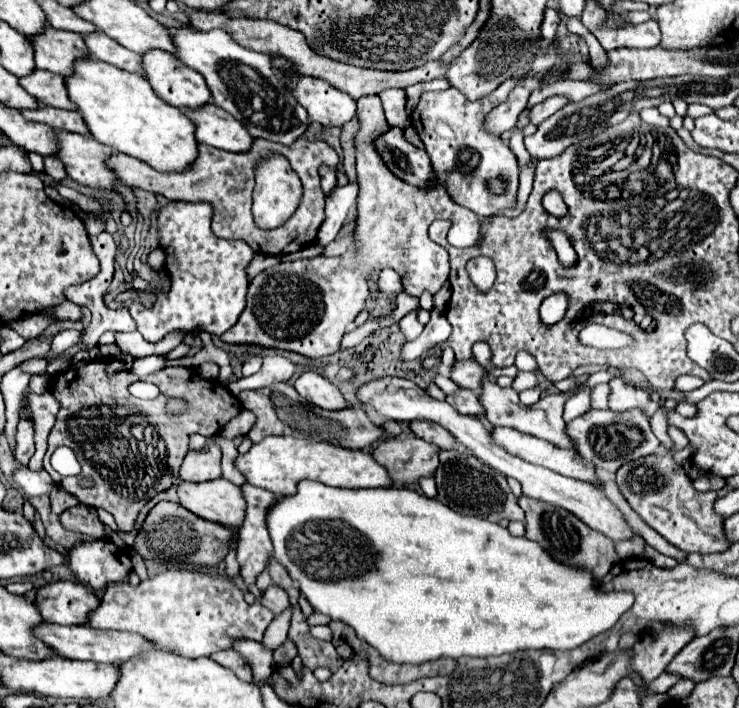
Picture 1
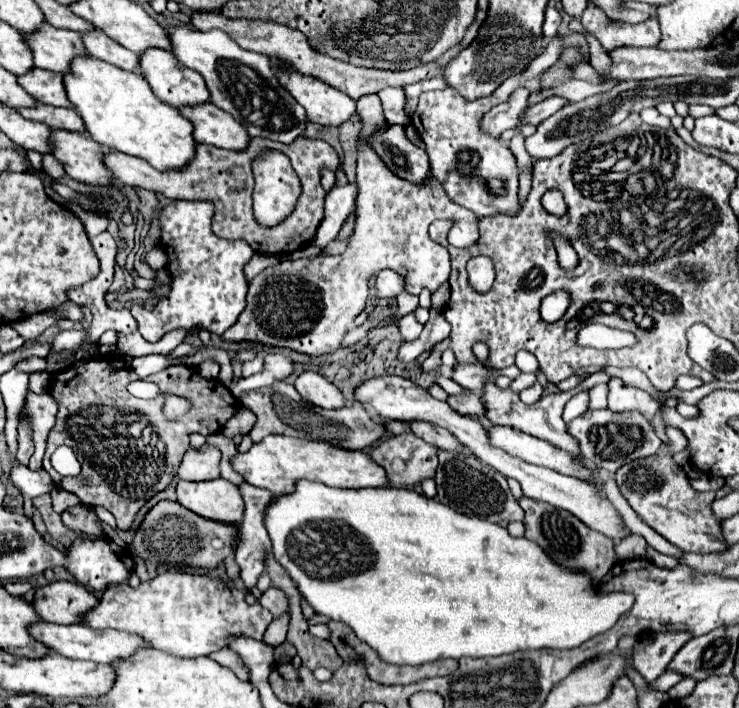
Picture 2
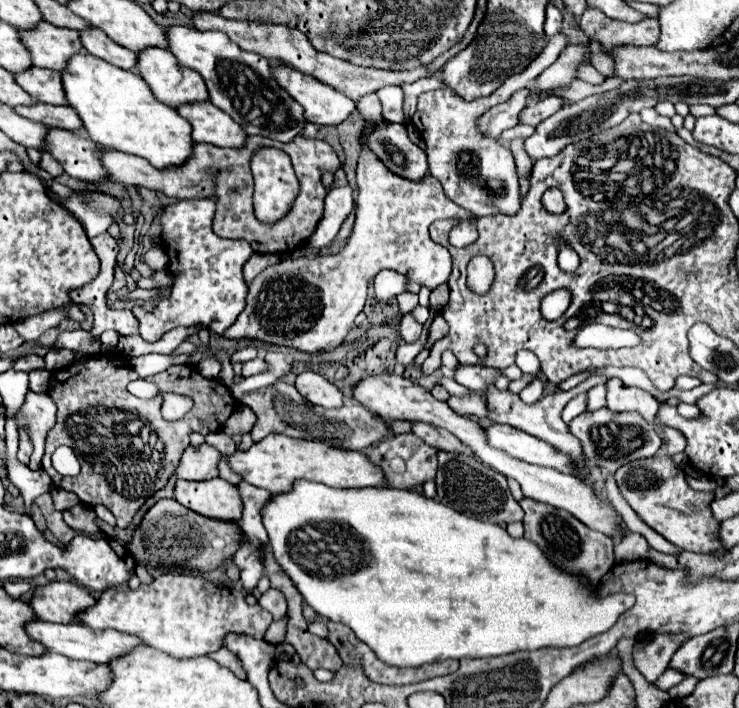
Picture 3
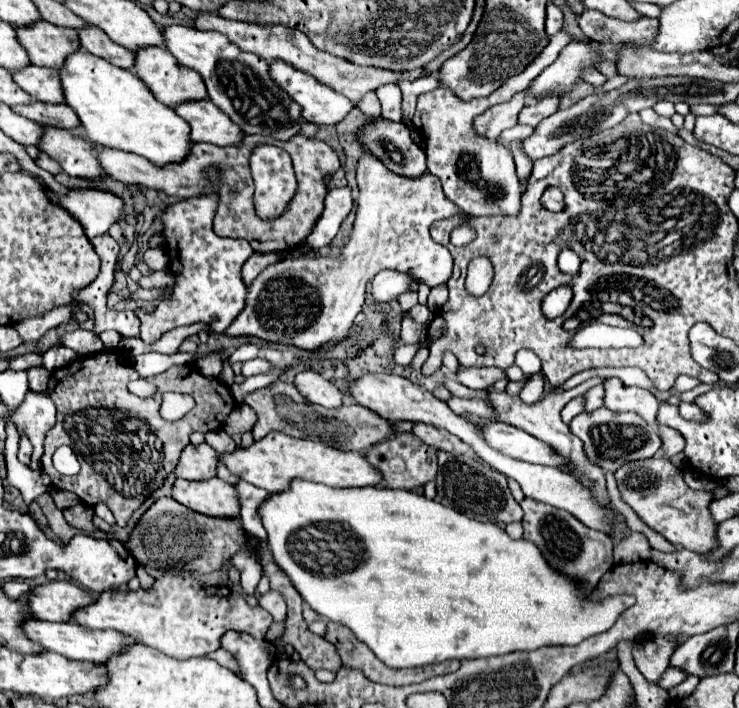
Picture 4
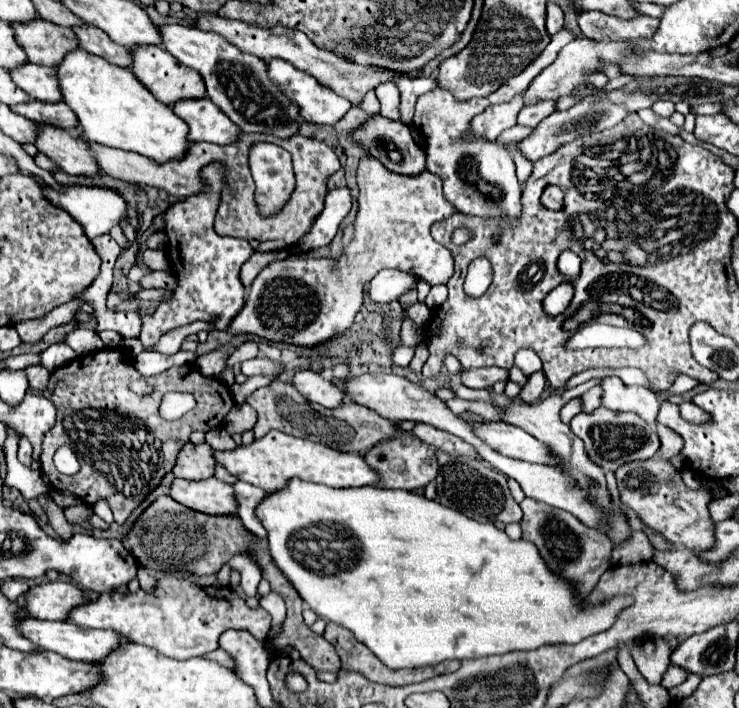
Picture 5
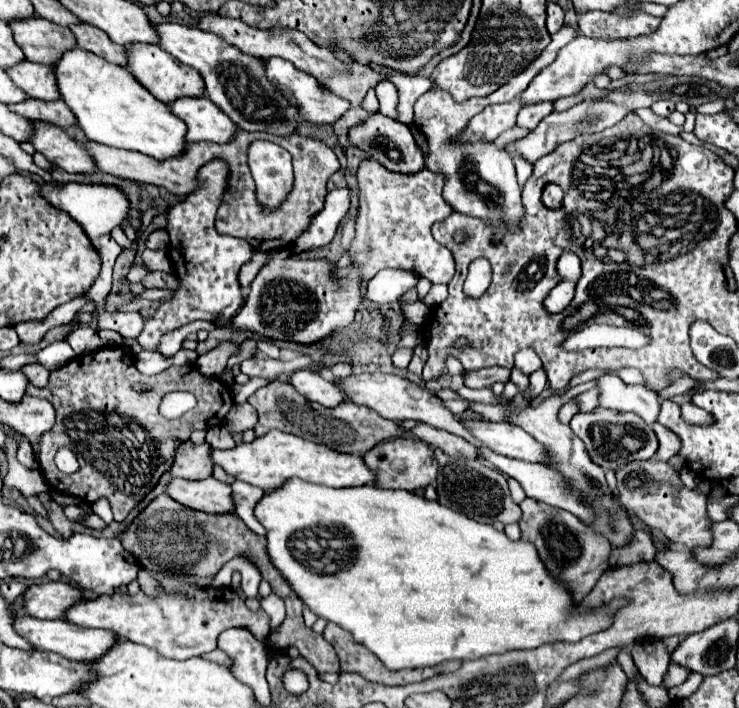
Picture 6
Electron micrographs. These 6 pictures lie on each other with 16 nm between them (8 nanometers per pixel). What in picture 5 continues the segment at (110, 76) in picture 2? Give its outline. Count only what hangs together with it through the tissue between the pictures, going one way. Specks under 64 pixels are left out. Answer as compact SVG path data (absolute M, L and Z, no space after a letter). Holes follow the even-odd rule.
M74 50L62 60L58 78L64 102L78 116L88 140L142 154L156 164L186 156L190 146L188 124L178 118L170 106L158 102L130 70L112 66L104 62L104 58L84 50Z

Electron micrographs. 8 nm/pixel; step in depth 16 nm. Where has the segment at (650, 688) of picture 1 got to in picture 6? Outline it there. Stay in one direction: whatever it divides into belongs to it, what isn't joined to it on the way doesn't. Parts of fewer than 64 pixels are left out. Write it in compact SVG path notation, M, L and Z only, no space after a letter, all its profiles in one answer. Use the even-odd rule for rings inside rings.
M670 664L668 672L666 672L666 676L664 676L662 686L664 686L664 688L678 686L678 684L682 684L682 682L688 678L688 674L690 674L690 672L688 672L686 668L680 668L680 666L676 666L676 664Z

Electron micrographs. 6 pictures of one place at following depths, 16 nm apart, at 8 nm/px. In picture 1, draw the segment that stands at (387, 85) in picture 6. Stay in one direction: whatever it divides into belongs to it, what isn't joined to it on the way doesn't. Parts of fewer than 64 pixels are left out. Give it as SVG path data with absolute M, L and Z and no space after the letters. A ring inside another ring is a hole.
M390 88L380 94L380 100L382 100L388 124L394 128L406 130L410 126L410 116L406 112L406 92Z

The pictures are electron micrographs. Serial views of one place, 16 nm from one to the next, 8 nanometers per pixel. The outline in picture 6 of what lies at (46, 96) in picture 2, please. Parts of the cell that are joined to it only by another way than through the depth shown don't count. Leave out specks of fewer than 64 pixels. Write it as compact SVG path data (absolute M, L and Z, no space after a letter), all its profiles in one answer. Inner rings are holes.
M26 60L24 64L20 64L20 68L10 68L6 72L18 84L18 88L22 88L30 98L60 100L54 68L48 68L42 64L32 64Z

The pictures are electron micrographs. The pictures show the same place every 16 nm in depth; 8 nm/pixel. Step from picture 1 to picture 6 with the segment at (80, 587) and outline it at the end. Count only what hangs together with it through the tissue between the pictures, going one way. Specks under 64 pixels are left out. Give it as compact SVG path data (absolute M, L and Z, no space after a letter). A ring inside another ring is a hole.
M70 582L34 584L24 592L24 612L44 620L64 620L68 608L86 600L82 590Z

